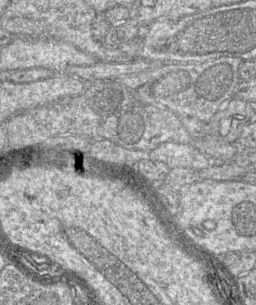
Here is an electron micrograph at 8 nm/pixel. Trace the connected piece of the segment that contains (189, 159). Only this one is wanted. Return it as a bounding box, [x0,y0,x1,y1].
[149,142,214,171]

